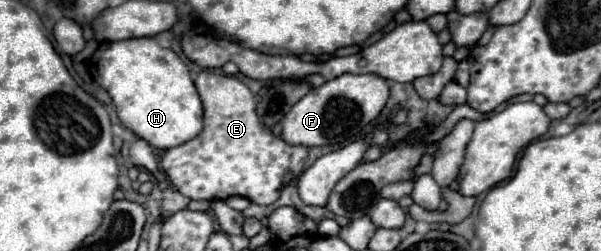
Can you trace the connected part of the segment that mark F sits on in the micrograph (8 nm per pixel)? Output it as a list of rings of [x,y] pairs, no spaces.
[[[342,74],[320,88],[312,88],[290,114],[282,118],[282,140],[290,146],[328,146],[342,144],[342,140],[360,134],[372,120],[376,120],[390,98],[388,82],[378,74]]]

